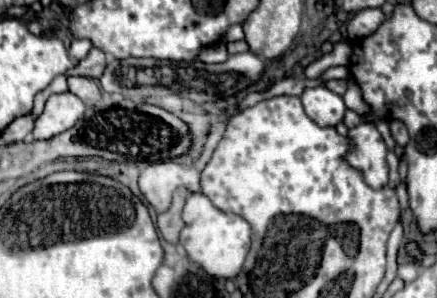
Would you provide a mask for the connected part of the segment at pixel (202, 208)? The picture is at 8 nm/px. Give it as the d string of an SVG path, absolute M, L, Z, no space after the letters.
M201 192L187 196L183 208L183 220L185 228L181 230L179 242L183 244L189 258L215 278L235 278L251 246L251 226L237 214L225 214L217 210L213 202Z

